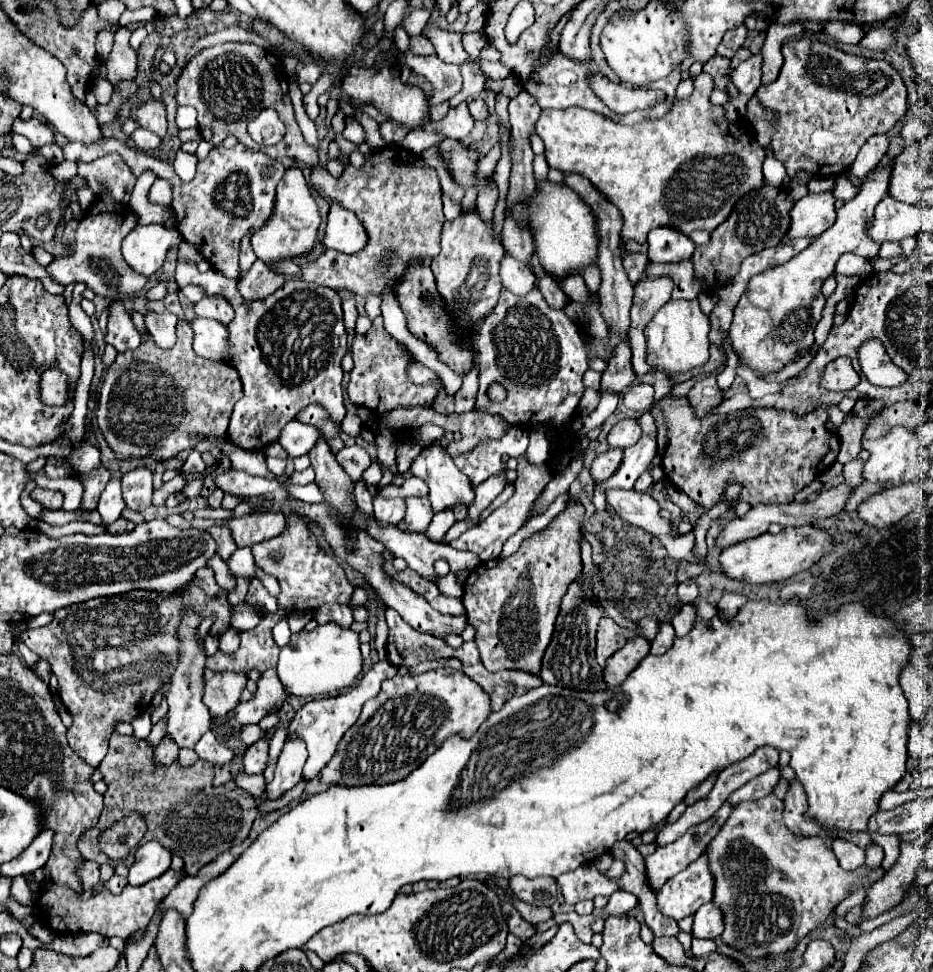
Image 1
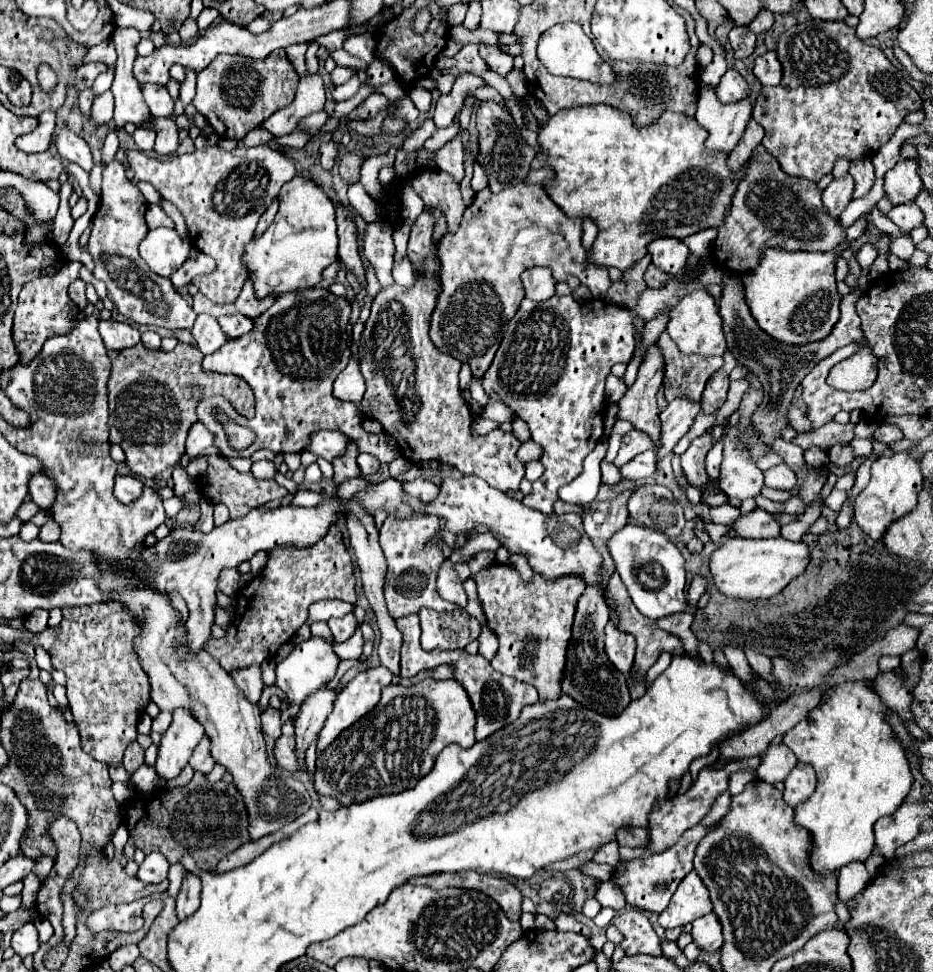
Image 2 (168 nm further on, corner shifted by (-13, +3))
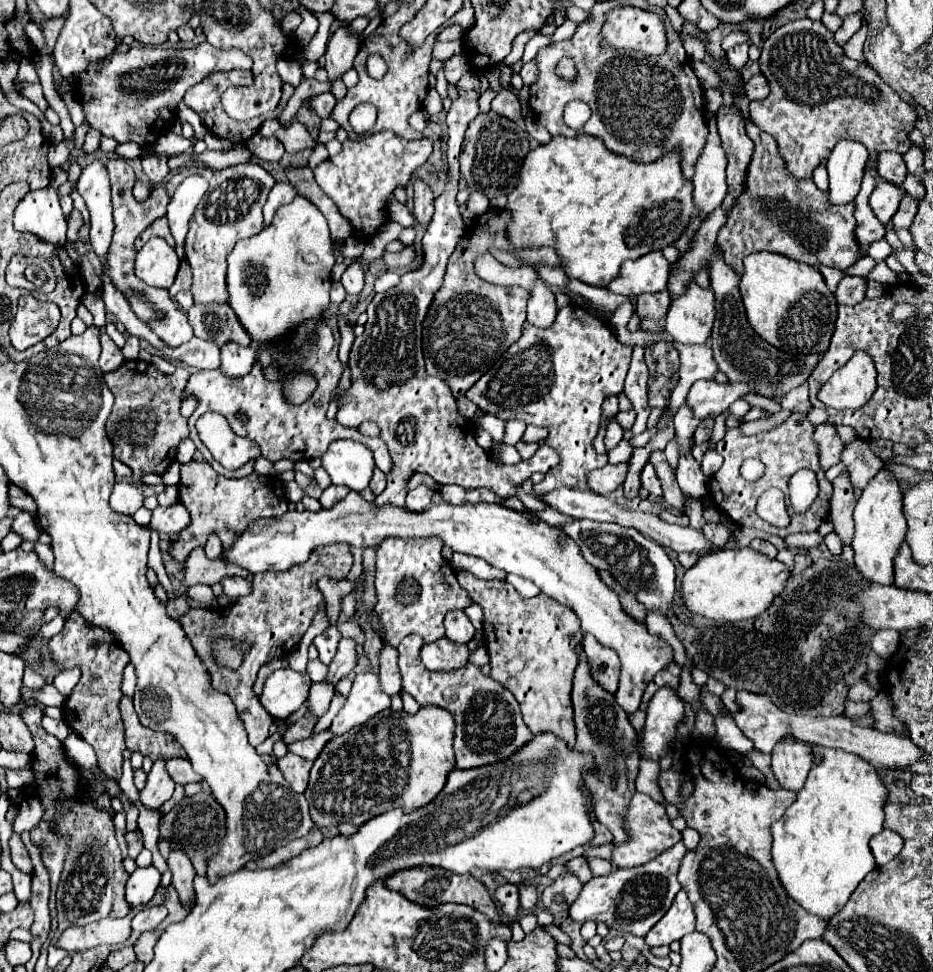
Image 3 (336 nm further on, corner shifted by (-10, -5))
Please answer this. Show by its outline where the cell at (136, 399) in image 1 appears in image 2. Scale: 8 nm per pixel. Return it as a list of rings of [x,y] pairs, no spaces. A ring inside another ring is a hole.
[[[143,343],[109,351],[113,371],[109,377],[109,433],[111,441],[119,443],[127,457],[127,467],[139,477],[155,477],[167,467],[175,467],[185,455],[185,439],[189,427],[197,421],[195,409],[199,401],[193,397],[193,387],[203,387],[205,397],[225,397],[239,415],[253,417],[253,391],[241,377],[223,373],[205,373],[201,369],[203,353],[189,343],[179,343],[171,353],[163,349],[147,349]]]

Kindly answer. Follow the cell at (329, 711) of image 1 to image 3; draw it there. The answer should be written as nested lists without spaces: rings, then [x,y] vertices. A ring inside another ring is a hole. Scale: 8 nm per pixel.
[[[360,673],[354,679],[350,695],[346,697],[344,707],[332,721],[330,731],[334,735],[348,733],[352,727],[366,723],[376,713],[390,707],[390,697],[382,693],[378,675],[374,673]]]

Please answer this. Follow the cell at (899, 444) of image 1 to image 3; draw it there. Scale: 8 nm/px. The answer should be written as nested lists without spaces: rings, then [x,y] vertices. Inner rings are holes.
[[[880,471],[862,491],[862,497],[854,511],[856,533],[854,533],[852,549],[854,549],[856,567],[866,579],[880,583],[880,585],[894,583],[894,557],[898,555],[900,545],[904,543],[906,517],[902,513],[902,497],[904,495],[898,487],[898,481],[888,479],[888,475]]]

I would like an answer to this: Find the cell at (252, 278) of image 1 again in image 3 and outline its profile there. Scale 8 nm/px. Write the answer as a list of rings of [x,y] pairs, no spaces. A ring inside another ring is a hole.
[[[192,305],[188,311],[188,321],[194,335],[206,341],[214,341],[218,347],[234,341],[242,347],[250,345],[250,337],[240,325],[238,317],[228,305]]]

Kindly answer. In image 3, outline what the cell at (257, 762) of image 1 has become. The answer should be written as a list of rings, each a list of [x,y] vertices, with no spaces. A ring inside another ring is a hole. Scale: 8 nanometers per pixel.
[[[288,753],[286,757],[278,759],[278,769],[282,771],[284,779],[290,783],[290,787],[296,793],[304,793],[306,785],[308,785],[308,773],[312,767],[312,761],[306,761],[294,753]]]

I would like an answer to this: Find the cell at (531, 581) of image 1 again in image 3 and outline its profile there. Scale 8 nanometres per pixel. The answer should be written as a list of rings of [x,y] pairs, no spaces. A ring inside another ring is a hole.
[[[458,571],[456,577],[458,577],[460,587],[466,589],[468,595],[484,611],[484,643],[490,653],[490,667],[492,667],[490,677],[494,681],[498,681],[502,687],[510,689],[510,693],[514,693],[514,697],[520,705],[522,717],[524,717],[528,729],[532,731],[532,735],[554,733],[572,749],[574,741],[576,741],[576,733],[574,733],[570,691],[572,691],[574,671],[578,667],[576,649],[582,641],[580,621],[578,621],[576,613],[570,607],[564,607],[546,595],[524,599],[518,595],[518,591],[508,581],[482,581],[482,579],[476,579],[468,571]]]

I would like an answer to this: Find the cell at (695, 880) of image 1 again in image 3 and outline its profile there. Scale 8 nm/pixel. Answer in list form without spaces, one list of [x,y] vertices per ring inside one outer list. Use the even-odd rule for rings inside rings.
[[[682,889],[672,907],[666,911],[666,915],[646,933],[644,941],[648,947],[660,947],[660,945],[670,945],[672,941],[682,939],[684,935],[692,933],[696,925],[696,917],[694,917],[694,909],[688,901],[686,891]]]

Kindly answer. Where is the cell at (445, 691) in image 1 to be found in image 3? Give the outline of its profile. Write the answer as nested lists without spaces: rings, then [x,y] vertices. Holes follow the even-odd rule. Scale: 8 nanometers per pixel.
[[[420,707],[418,713],[408,715],[404,711],[382,711],[360,727],[334,737],[318,755],[310,771],[310,783],[306,799],[310,801],[310,817],[318,827],[338,827],[340,823],[364,825],[372,817],[378,817],[390,809],[402,809],[410,813],[428,805],[446,785],[448,773],[454,769],[454,717],[440,707]]]

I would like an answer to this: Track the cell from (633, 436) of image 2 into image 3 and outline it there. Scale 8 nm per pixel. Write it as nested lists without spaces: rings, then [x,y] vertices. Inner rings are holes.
[[[620,463],[620,465],[604,465],[600,469],[594,469],[586,481],[588,481],[588,489],[598,493],[598,495],[608,495],[612,491],[616,491],[624,477],[626,477],[626,469],[628,469],[628,463]]]

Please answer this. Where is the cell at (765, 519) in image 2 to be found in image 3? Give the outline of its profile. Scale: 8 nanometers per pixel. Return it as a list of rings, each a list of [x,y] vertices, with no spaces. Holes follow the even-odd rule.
[[[754,539],[750,545],[752,545],[752,549],[754,549],[754,551],[758,551],[758,553],[762,553],[762,555],[770,557],[770,559],[774,559],[774,557],[776,557],[776,547],[774,547],[774,545],[770,545],[770,543],[766,543],[766,541]]]

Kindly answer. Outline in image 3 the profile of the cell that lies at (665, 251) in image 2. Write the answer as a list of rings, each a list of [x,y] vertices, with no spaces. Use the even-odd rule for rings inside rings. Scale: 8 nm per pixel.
[[[646,253],[640,259],[624,261],[618,277],[610,281],[608,287],[616,295],[632,299],[642,293],[658,293],[666,289],[668,275],[670,263],[662,257],[662,253]]]

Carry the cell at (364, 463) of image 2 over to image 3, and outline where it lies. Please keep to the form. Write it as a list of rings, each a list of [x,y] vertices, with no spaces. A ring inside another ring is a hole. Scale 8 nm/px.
[[[374,469],[374,477],[370,481],[370,489],[374,491],[374,495],[380,495],[386,487],[386,475],[380,469]]]

